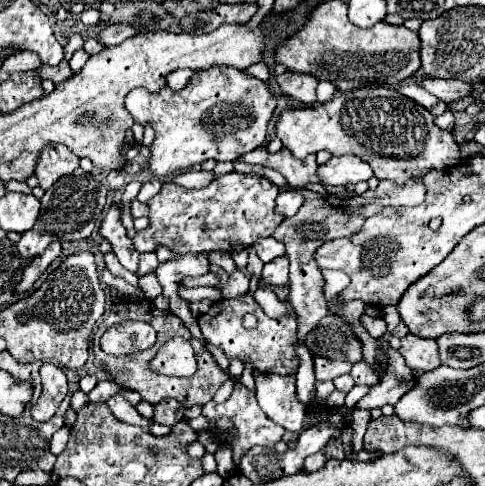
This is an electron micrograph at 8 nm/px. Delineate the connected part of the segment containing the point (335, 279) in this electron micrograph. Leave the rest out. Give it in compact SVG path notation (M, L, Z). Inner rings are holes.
M323 269L322 275L325 279L324 295L329 302L329 308L331 311L338 312L339 305L332 303L332 293L339 293L341 289L346 288L346 285L350 283L350 279L347 274L334 270Z

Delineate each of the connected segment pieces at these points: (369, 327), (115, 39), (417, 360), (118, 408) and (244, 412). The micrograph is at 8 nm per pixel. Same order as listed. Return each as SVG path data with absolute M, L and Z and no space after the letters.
M364 314L361 317L361 322L363 325L365 325L364 327L369 334L376 339L381 338L382 335L387 331L386 322L382 317L373 318Z
M112 24L112 26L104 28L104 30L96 36L96 40L104 42L104 46L116 46L116 44L124 42L126 38L130 38L130 36L134 36L134 34L136 34L136 28L130 26L130 24Z
M406 334L402 338L400 354L414 372L426 372L440 366L438 344L432 338L418 338L416 334Z
M122 394L110 396L110 398L106 400L106 406L112 410L112 414L114 414L118 420L122 420L122 422L126 422L126 424L134 424L134 426L140 426L140 428L144 428L144 430L150 430L152 424L154 424L152 420L140 416L138 410L136 410L128 400L122 398Z
M240 380L234 382L234 392L232 392L232 396L230 396L224 404L208 402L206 406L202 406L202 414L204 414L210 422L216 422L216 420L220 420L220 418L228 418L228 420L232 422L232 426L236 428L234 436L228 436L228 432L218 434L218 442L228 444L228 446L232 448L236 470L240 468L240 458L242 458L252 446L256 446L256 444L260 444L260 446L274 446L274 444L282 438L282 434L284 434L284 428L280 428L276 422L272 422L272 420L268 420L268 418L264 416L264 412L260 410L254 394L252 394L250 390L246 390Z

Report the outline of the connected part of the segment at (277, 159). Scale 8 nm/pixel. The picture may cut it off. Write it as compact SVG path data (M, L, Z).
M258 147L244 155L241 159L252 165L268 166L278 170L284 178L286 184L292 190L302 190L306 184L316 184L320 182L316 176L316 156L308 156L306 160L294 158L286 148L270 153L266 148Z

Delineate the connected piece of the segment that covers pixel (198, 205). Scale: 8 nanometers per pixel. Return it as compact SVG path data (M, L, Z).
M230 172L218 176L202 190L190 190L174 182L164 182L162 190L146 204L150 208L148 230L136 233L132 242L138 252L150 252L156 244L168 246L174 254L200 254L210 250L244 250L262 236L272 236L282 216L274 216L278 186L254 174Z

